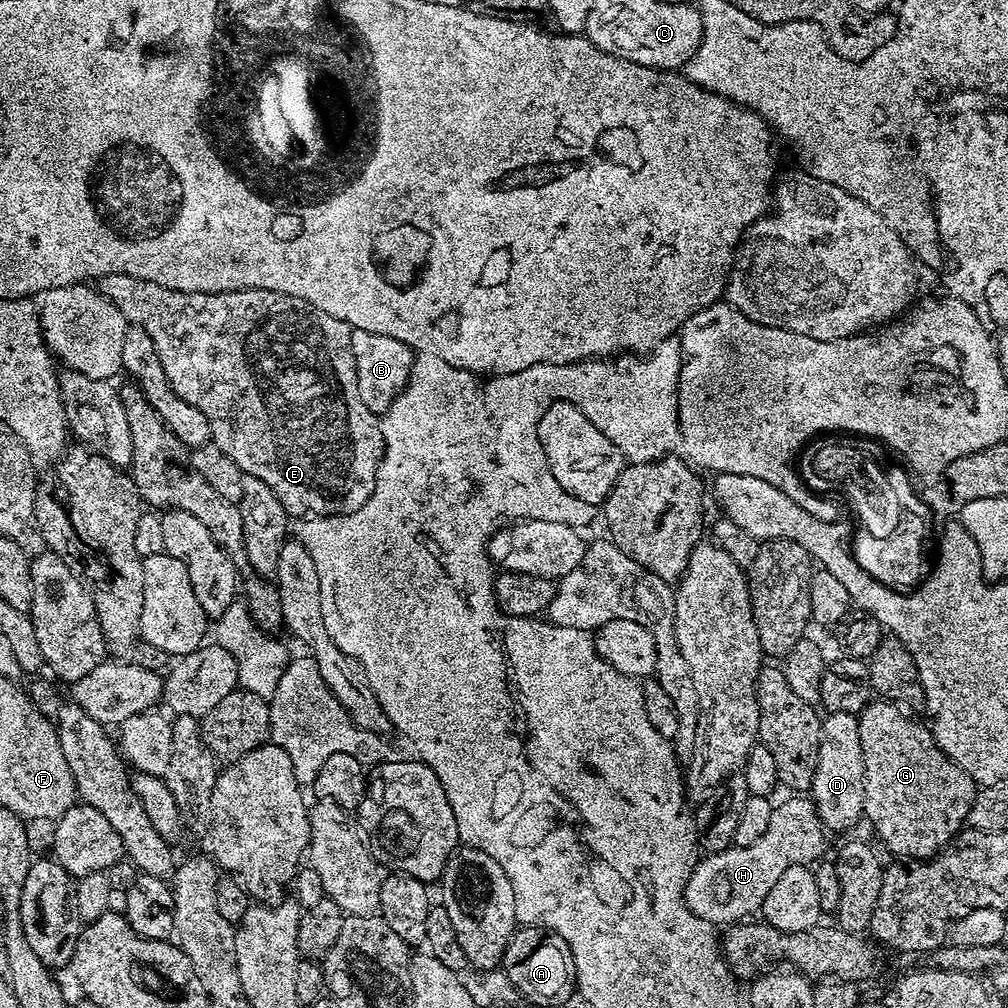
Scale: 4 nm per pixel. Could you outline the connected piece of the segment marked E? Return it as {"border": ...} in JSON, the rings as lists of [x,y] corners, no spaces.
{"border":[[[124,274],[103,276],[101,280],[95,281],[94,288],[123,314],[131,327],[140,328],[150,336],[150,342],[154,342],[158,362],[162,364],[166,382],[173,395],[197,408],[206,417],[212,431],[211,443],[229,456],[245,476],[253,476],[258,478],[259,482],[264,482],[285,507],[289,517],[348,516],[368,501],[376,485],[376,471],[380,465],[380,459],[384,457],[384,439],[379,419],[374,414],[370,414],[370,410],[362,406],[362,398],[358,398],[358,378],[352,353],[354,329],[346,322],[334,318],[332,314],[322,314],[317,308],[312,308],[293,296],[257,288],[247,288],[237,292],[178,292]]]}

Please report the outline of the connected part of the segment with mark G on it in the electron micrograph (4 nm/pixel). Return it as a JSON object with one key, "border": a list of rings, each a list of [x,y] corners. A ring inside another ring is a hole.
{"border":[[[869,703],[858,716],[864,767],[864,816],[880,835],[881,842],[896,855],[893,857],[923,862],[943,852],[961,835],[960,827],[965,827],[978,788],[938,747],[925,725],[923,728],[907,720],[892,705],[895,703],[880,703],[884,704]]]}

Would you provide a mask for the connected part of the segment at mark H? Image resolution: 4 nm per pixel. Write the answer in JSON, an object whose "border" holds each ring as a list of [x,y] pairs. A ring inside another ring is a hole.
{"border":[[[788,798],[785,804],[777,803],[773,807],[770,814],[770,826],[766,826],[766,834],[762,834],[762,838],[758,838],[758,842],[754,842],[754,846],[746,848],[731,847],[725,852],[708,854],[699,861],[698,878],[700,874],[700,908],[698,915],[706,922],[717,926],[735,926],[741,922],[747,921],[749,918],[763,909],[766,902],[766,894],[770,894],[770,889],[774,887],[774,882],[778,882],[778,878],[782,878],[782,874],[786,874],[786,870],[790,870],[790,866],[811,865],[811,860],[819,861],[820,855],[824,852],[824,838],[822,833],[822,825],[816,814],[815,807],[808,798]]]}

